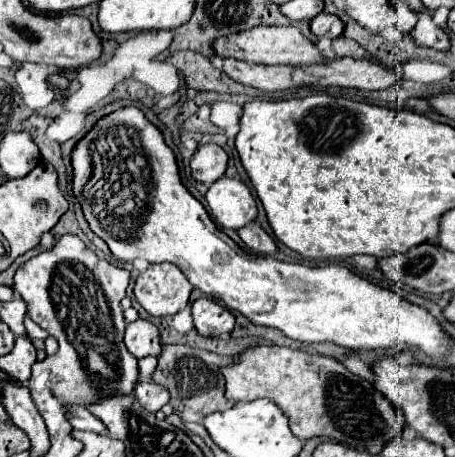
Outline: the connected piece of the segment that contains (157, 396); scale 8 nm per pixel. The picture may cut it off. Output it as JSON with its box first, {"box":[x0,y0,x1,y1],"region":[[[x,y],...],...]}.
{"box":[134,381,170,413],"region":[[[136,381],[134,395],[140,401],[140,405],[152,413],[160,411],[170,401],[168,391],[154,381]]]}

